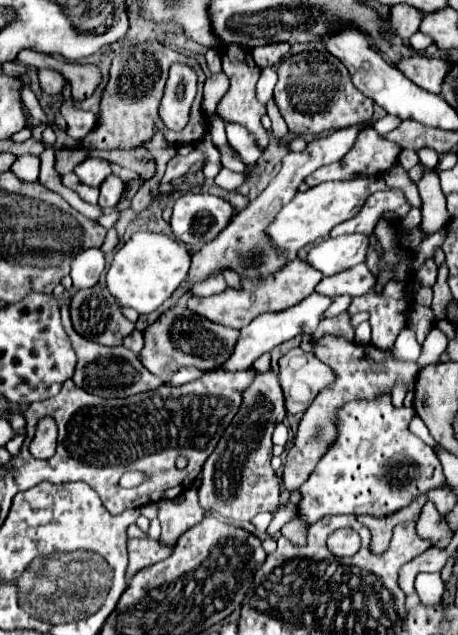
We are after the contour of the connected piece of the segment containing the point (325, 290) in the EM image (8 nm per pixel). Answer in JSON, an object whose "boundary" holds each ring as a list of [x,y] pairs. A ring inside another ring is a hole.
{"boundary":[[[360,263],[358,267],[352,267],[350,271],[342,271],[332,277],[324,277],[316,291],[322,291],[322,295],[352,295],[360,297],[366,295],[376,285],[376,277],[370,273],[366,263]]]}

